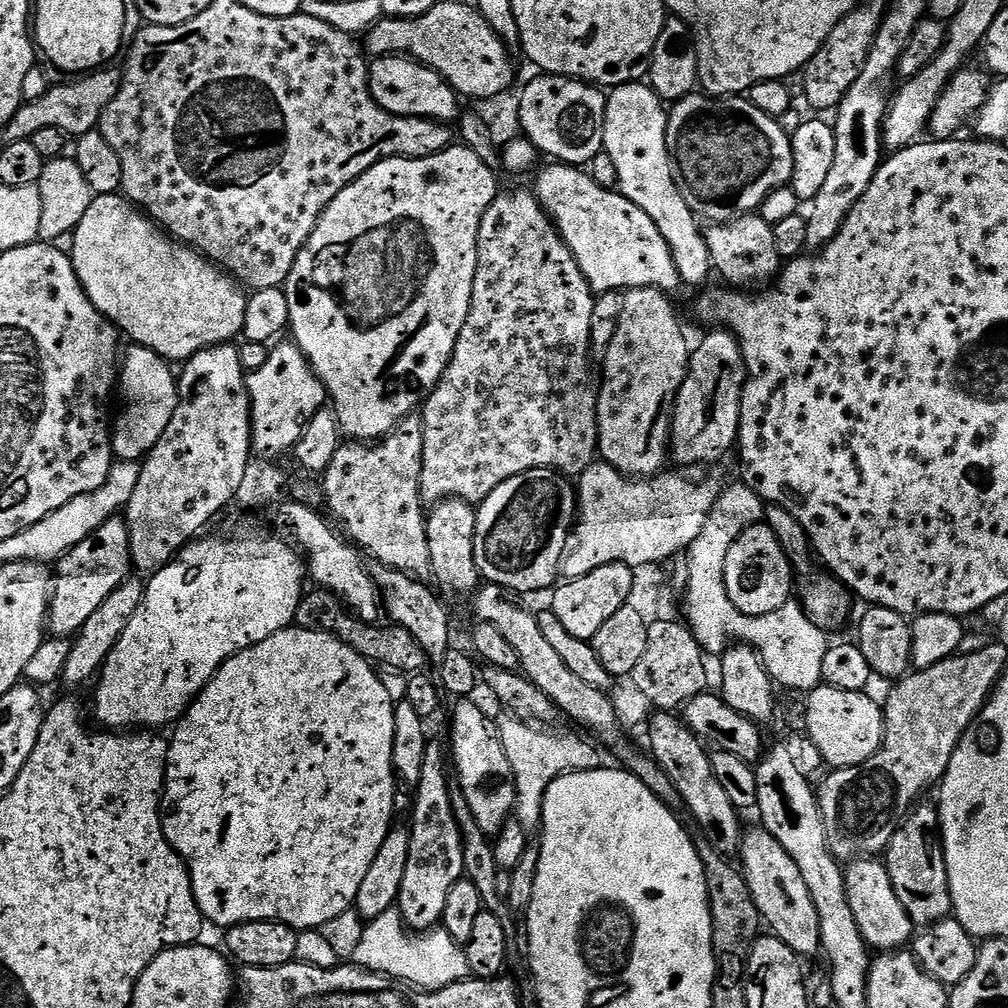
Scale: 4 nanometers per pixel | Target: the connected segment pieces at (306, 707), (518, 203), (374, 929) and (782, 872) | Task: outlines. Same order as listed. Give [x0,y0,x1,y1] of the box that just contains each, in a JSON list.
[[160,626,398,930],[420,191,598,505],[354,908,471,991],[738,826,822,958]]

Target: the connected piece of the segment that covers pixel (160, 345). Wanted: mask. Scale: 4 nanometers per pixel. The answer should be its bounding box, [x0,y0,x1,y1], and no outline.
[71,195,248,362]

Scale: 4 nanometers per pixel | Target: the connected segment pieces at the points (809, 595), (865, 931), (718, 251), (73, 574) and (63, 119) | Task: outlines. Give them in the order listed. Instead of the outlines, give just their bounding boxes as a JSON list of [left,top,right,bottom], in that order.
[[766,504,853,633],[844,858,914,954],[703,215,782,290],[48,518,132,638],[2,66,121,143]]

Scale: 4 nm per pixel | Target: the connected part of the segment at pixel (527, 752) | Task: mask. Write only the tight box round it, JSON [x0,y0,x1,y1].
[499,718,601,829]

